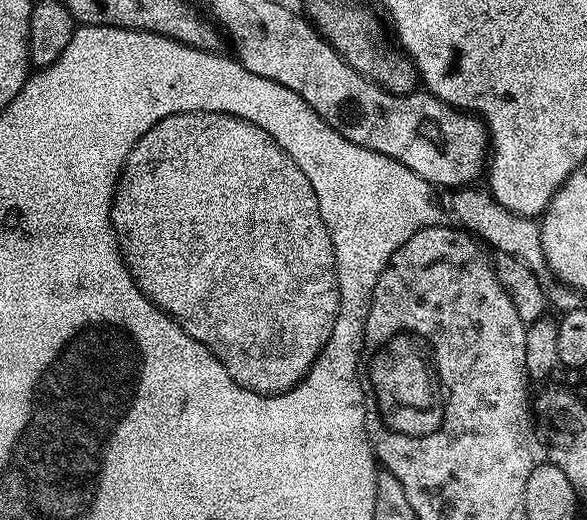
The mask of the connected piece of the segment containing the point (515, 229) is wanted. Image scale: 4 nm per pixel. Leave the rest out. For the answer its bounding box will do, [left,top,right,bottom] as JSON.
[455,187,546,275]

